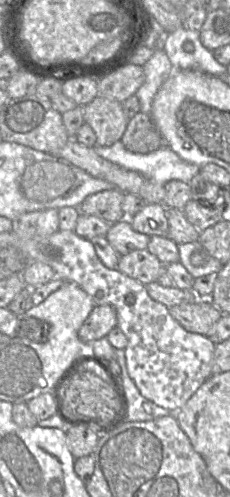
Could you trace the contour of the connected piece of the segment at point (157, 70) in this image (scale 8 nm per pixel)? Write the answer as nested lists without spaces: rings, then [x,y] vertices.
[[[157,50],[143,65],[144,82],[136,92],[140,112],[150,113],[152,102],[161,85],[173,71],[173,65],[164,50]]]

